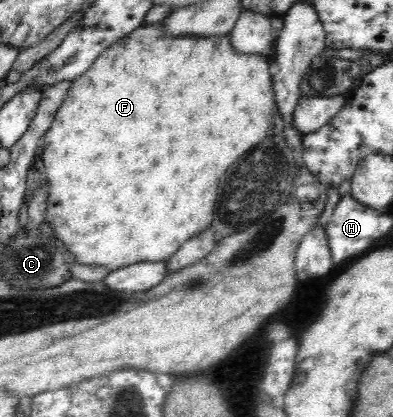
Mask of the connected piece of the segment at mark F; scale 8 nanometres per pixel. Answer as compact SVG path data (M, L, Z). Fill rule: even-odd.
M161 23L141 24L126 37L106 48L89 70L71 83L49 130L45 131L41 138L43 154L40 164L48 185L44 220L50 226L48 231L58 240L61 249L65 254L72 254L77 264L104 267L113 272L141 262L166 262L184 242L211 226L219 178L225 174L225 170L241 154L257 146L257 142L261 142L263 138L267 138L276 106L274 84L269 77L271 60L264 55L235 54L229 35L207 38L163 37L159 26Z

